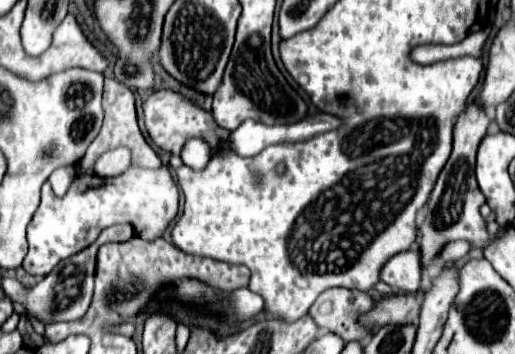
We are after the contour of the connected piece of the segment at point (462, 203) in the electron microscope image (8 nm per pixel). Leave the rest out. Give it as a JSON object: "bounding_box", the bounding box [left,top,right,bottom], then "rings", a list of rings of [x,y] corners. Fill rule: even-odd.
{"bounding_box":[420,102,496,266],"rings":[[[476,102],[466,106],[454,124],[454,150],[438,176],[438,182],[428,200],[426,220],[420,226],[420,234],[422,234],[420,252],[422,252],[424,266],[428,266],[438,256],[440,248],[450,240],[466,240],[472,244],[472,248],[486,248],[496,240],[496,236],[492,236],[488,232],[486,222],[480,216],[480,206],[486,200],[478,188],[478,182],[474,176],[476,150],[478,150],[480,140],[486,136],[488,126],[490,126],[490,118],[486,116],[486,110],[482,106],[478,106]]]}

